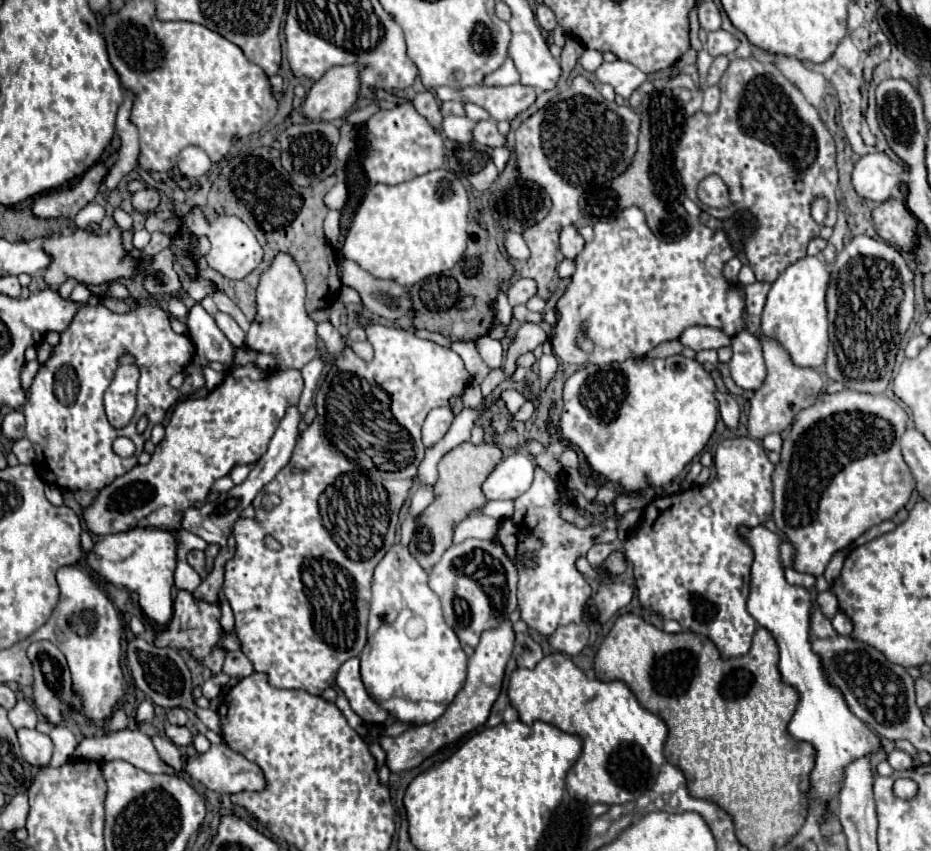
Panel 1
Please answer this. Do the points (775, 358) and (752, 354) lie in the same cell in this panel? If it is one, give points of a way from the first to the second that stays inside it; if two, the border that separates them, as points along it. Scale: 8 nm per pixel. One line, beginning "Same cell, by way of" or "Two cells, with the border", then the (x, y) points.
Two cells, with the border (754, 392), (762, 386), (762, 383), (764, 382), (764, 379), (767, 375), (761, 338)

